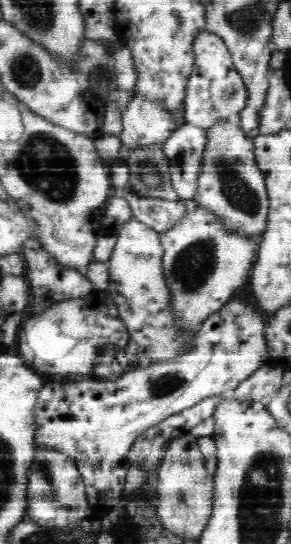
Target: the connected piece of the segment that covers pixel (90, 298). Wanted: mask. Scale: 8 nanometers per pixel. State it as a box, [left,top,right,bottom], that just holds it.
[19,289,128,375]

